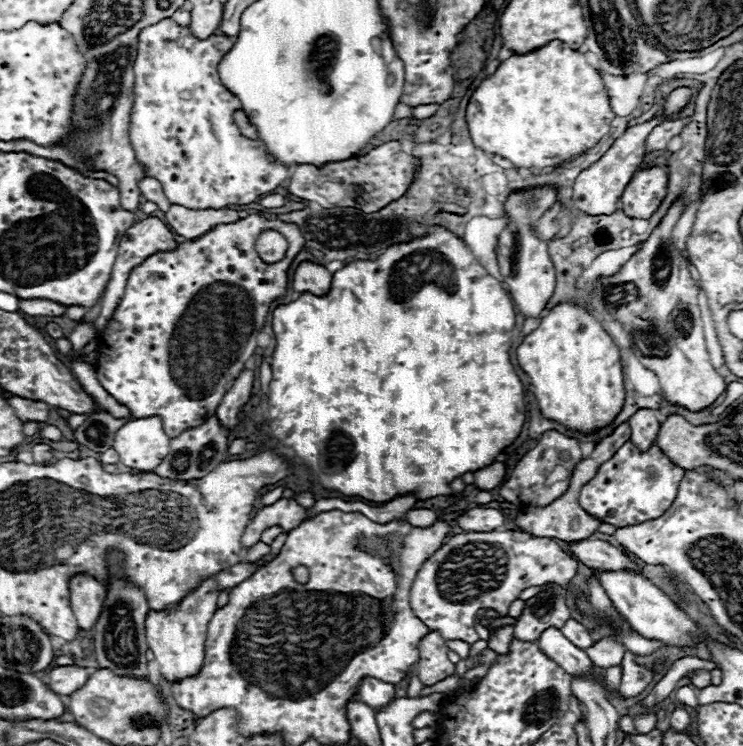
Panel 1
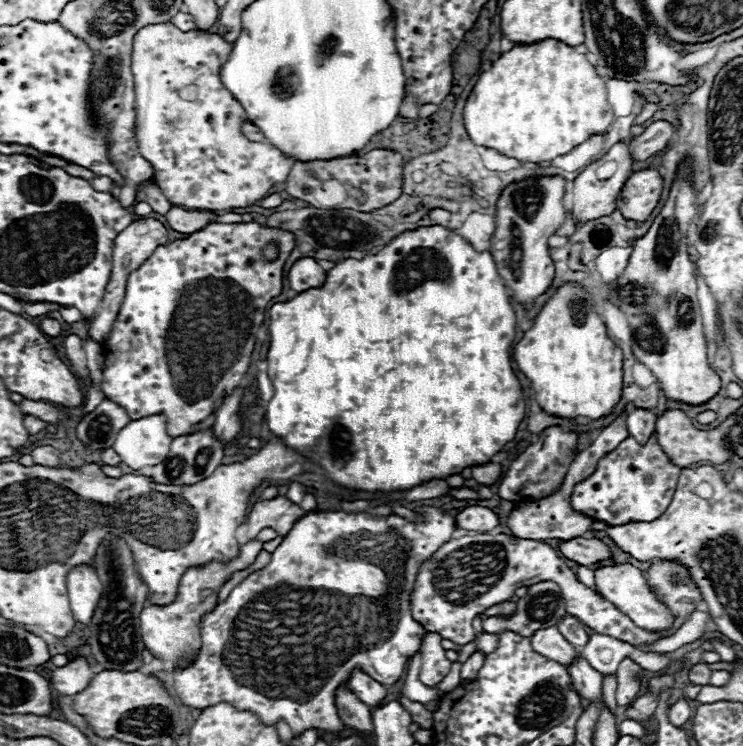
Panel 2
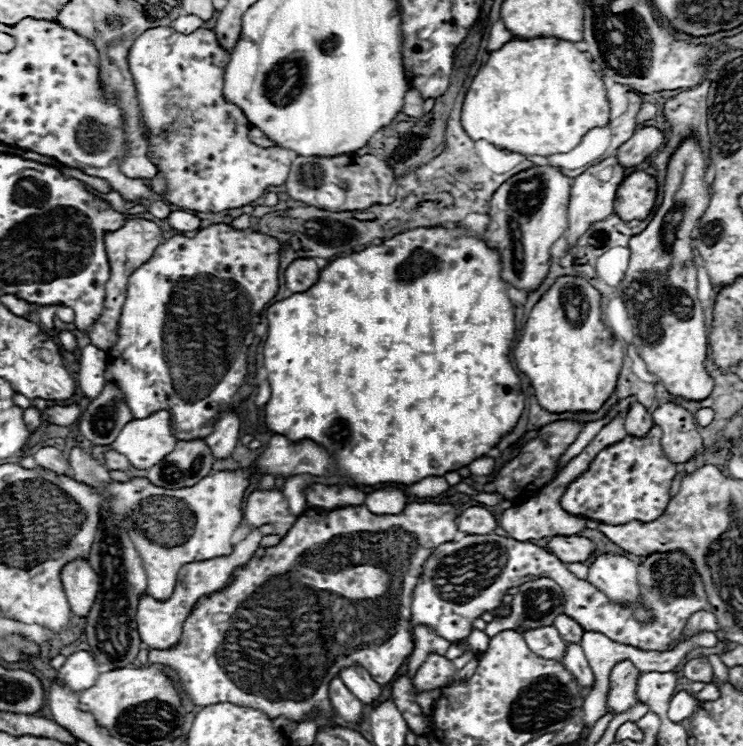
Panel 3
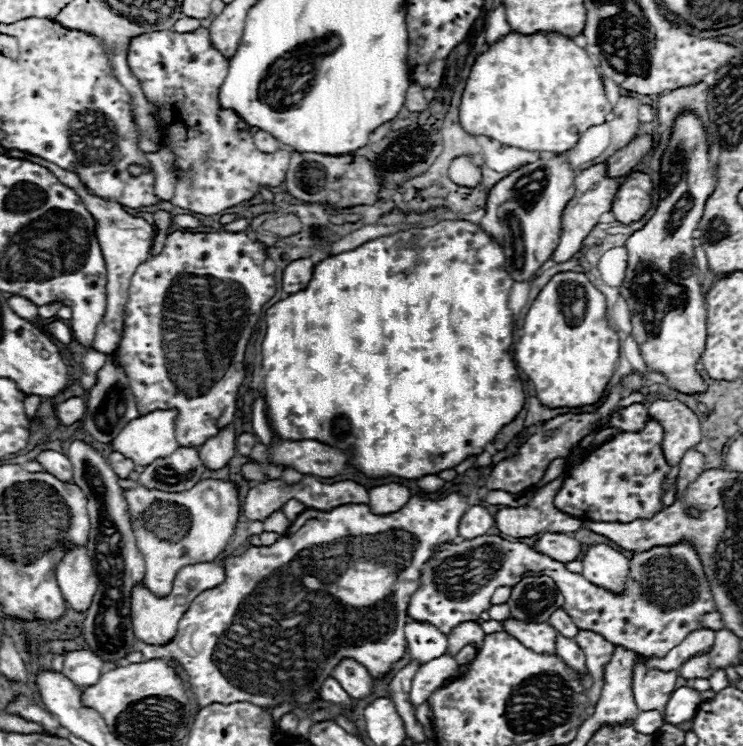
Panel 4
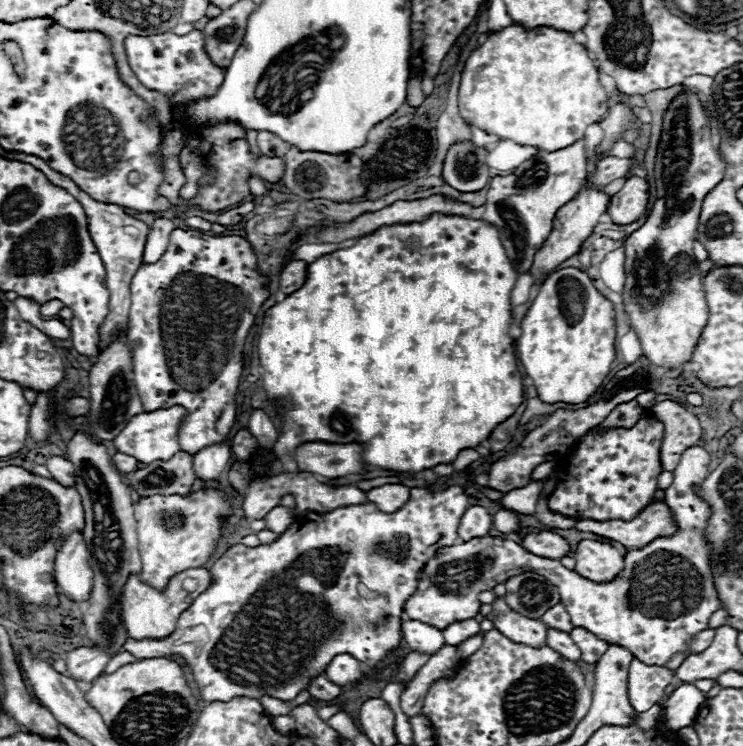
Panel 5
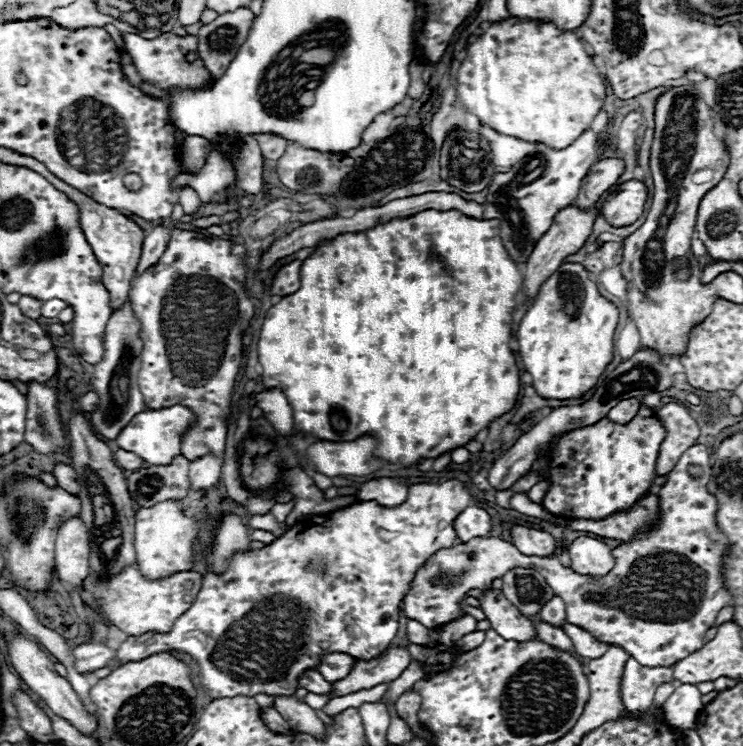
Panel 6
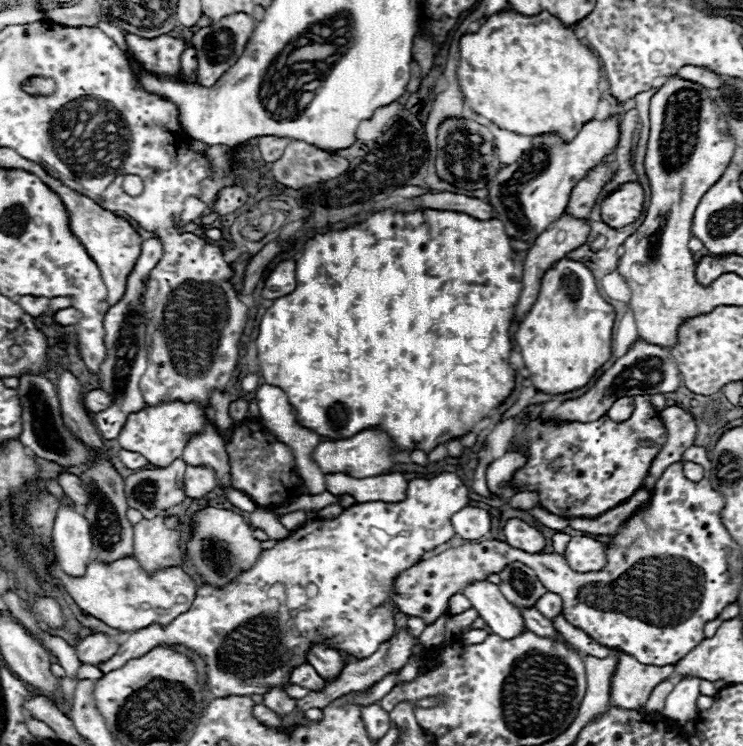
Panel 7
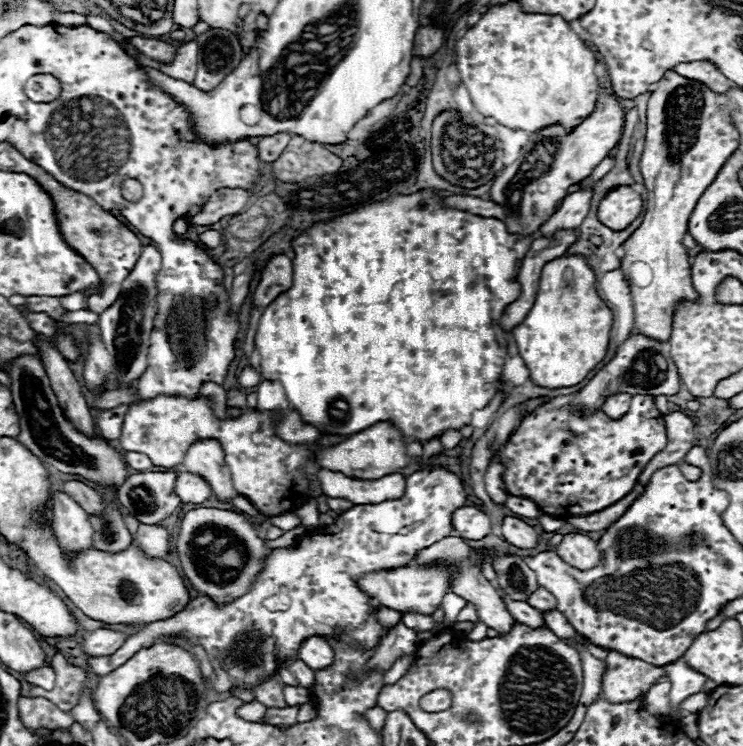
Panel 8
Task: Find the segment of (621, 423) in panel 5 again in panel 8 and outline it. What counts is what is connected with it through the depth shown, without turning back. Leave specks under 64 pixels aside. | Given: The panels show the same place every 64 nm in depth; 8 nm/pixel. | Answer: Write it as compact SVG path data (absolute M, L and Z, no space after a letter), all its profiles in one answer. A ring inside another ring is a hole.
M614 394L614 396L608 396L602 404L602 412L608 414L610 418L620 418L628 412L628 406L630 406L630 394Z

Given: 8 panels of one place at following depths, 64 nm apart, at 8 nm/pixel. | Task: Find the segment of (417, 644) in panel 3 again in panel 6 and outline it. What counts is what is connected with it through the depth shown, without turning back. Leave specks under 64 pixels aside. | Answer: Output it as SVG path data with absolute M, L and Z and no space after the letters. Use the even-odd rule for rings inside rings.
M410 620L406 624L406 636L408 636L410 644L424 646L428 642L428 628L422 622L418 622L418 620Z

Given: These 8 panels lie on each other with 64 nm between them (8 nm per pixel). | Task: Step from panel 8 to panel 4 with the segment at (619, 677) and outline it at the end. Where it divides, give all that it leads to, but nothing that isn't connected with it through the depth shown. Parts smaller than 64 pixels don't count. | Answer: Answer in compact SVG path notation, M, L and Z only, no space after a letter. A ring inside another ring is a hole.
M634 664L634 674L632 674L632 696L638 706L638 710L660 710L664 714L664 706L676 686L678 672L662 672L658 668L648 668L644 664Z

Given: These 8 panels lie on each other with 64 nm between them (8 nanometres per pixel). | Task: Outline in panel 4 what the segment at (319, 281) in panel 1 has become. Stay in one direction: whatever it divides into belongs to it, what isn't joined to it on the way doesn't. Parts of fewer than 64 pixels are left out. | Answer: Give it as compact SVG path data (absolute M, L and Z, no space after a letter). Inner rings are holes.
M300 258L300 260L290 262L282 276L282 290L288 294L304 290L312 278L312 268L314 268L314 264L310 258Z

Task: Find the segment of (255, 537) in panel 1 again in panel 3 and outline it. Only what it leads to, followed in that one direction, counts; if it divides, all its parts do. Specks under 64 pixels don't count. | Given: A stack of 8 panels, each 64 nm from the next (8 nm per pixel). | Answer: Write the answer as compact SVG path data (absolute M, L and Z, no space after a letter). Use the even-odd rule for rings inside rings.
M280 488L272 490L254 490L244 508L244 520L248 526L262 526L274 524L275 532L285 536L297 517L289 512L288 500Z

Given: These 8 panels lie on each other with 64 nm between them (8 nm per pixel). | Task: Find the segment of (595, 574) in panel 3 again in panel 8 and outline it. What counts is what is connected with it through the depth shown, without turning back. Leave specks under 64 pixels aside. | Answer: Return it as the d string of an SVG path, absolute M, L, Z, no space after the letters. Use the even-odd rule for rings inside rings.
M566 534L556 546L556 554L574 568L588 570L600 562L596 542L584 534Z

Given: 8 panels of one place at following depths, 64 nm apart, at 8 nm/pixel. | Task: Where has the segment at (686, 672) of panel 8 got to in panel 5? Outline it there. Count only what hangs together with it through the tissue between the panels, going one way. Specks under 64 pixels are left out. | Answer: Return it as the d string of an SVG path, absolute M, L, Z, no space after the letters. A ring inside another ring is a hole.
M680 684L664 702L664 718L668 728L680 730L694 724L694 718L704 704L704 694L694 684Z

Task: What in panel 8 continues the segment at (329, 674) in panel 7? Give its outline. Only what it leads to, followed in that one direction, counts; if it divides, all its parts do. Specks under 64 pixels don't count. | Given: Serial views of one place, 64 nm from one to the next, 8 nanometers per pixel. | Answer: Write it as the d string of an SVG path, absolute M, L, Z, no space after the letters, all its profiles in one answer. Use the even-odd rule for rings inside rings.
M312 636L300 644L298 658L312 666L312 670L320 670L332 664L332 650L320 636Z

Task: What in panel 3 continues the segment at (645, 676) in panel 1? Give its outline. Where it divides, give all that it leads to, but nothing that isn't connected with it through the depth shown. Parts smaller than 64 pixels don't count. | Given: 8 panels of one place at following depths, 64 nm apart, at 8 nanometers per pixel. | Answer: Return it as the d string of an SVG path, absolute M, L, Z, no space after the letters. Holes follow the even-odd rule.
M620 660L610 672L610 690L606 698L606 708L614 714L628 712L636 704L634 690L634 664L628 660Z

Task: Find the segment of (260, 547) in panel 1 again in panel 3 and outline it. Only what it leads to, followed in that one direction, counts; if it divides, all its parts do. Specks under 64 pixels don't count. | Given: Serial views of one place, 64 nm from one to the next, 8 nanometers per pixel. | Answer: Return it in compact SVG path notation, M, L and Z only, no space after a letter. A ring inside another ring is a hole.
M252 528L250 534L234 546L234 552L230 556L222 556L222 558L214 558L214 560L206 560L206 562L192 562L192 564L186 564L182 568L182 580L176 582L176 588L174 588L174 594L166 600L166 602L160 602L160 600L154 600L152 596L148 594L140 594L140 600L138 600L138 610L136 610L136 624L138 624L138 634L140 634L140 640L150 646L150 648L158 648L158 650L166 650L170 646L174 646L180 636L182 636L182 624L186 620L186 616L190 614L194 602L198 598L202 598L204 594L210 594L210 592L216 592L220 590L232 570L236 566L242 566L244 562L248 562L248 558L252 558L252 554L256 552L258 544L260 544L260 530L258 528Z

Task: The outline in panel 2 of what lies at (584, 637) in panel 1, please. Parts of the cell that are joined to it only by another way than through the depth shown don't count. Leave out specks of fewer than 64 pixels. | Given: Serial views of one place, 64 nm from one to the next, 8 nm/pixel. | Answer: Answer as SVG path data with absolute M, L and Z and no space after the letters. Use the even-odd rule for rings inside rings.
M564 616L558 620L556 628L560 630L560 634L564 634L564 638L568 638L568 642L572 642L572 646L582 648L588 642L588 634L582 622L578 622L572 616Z

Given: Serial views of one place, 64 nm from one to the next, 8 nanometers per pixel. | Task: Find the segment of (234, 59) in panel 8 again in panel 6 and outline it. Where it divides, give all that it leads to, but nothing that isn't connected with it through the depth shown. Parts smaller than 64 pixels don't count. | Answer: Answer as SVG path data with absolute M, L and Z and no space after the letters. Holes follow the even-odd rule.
M240 8L220 14L214 22L198 30L198 56L210 72L212 82L218 80L236 58L240 46L248 38L252 22L254 14L248 8Z

